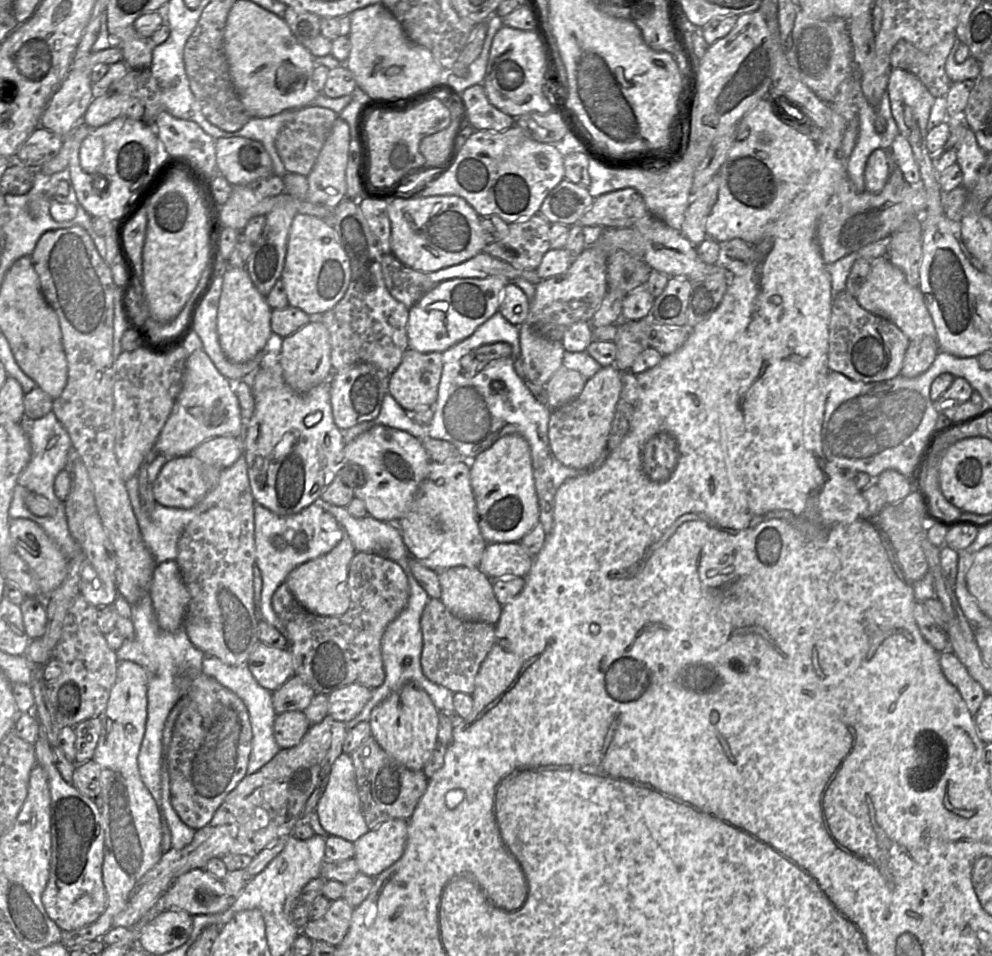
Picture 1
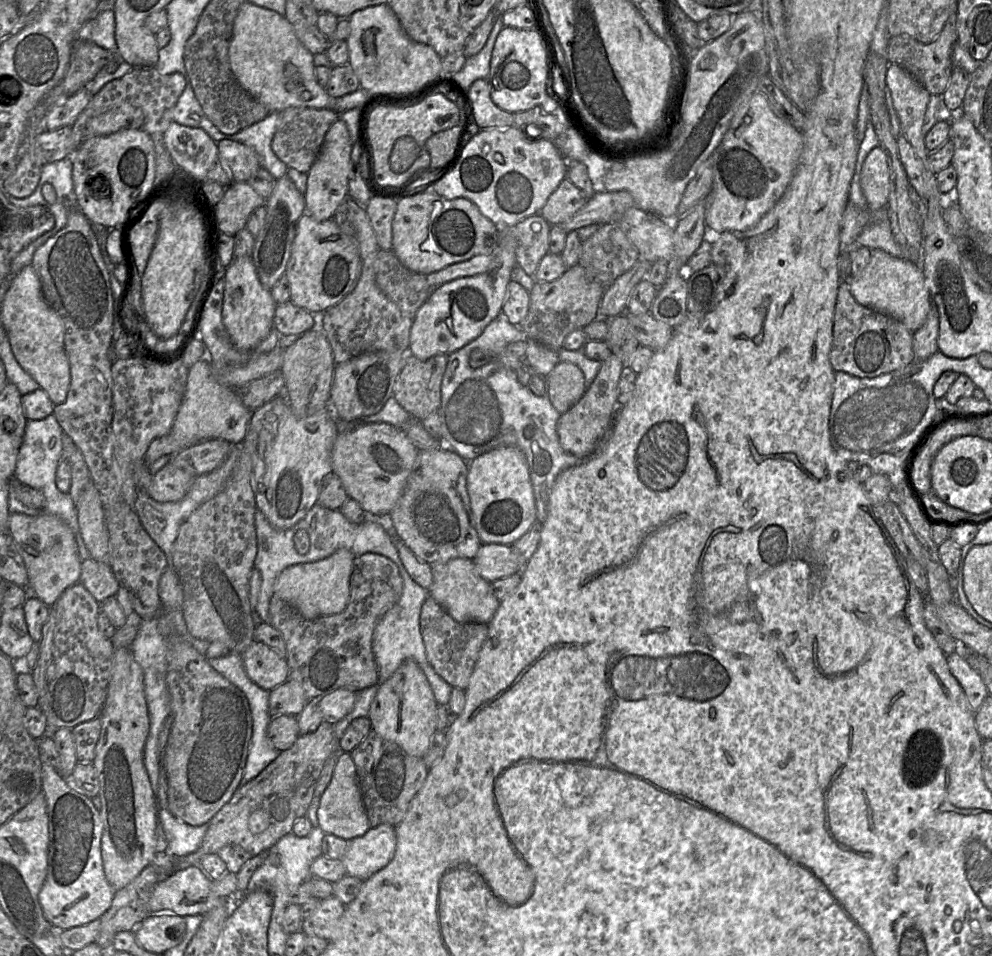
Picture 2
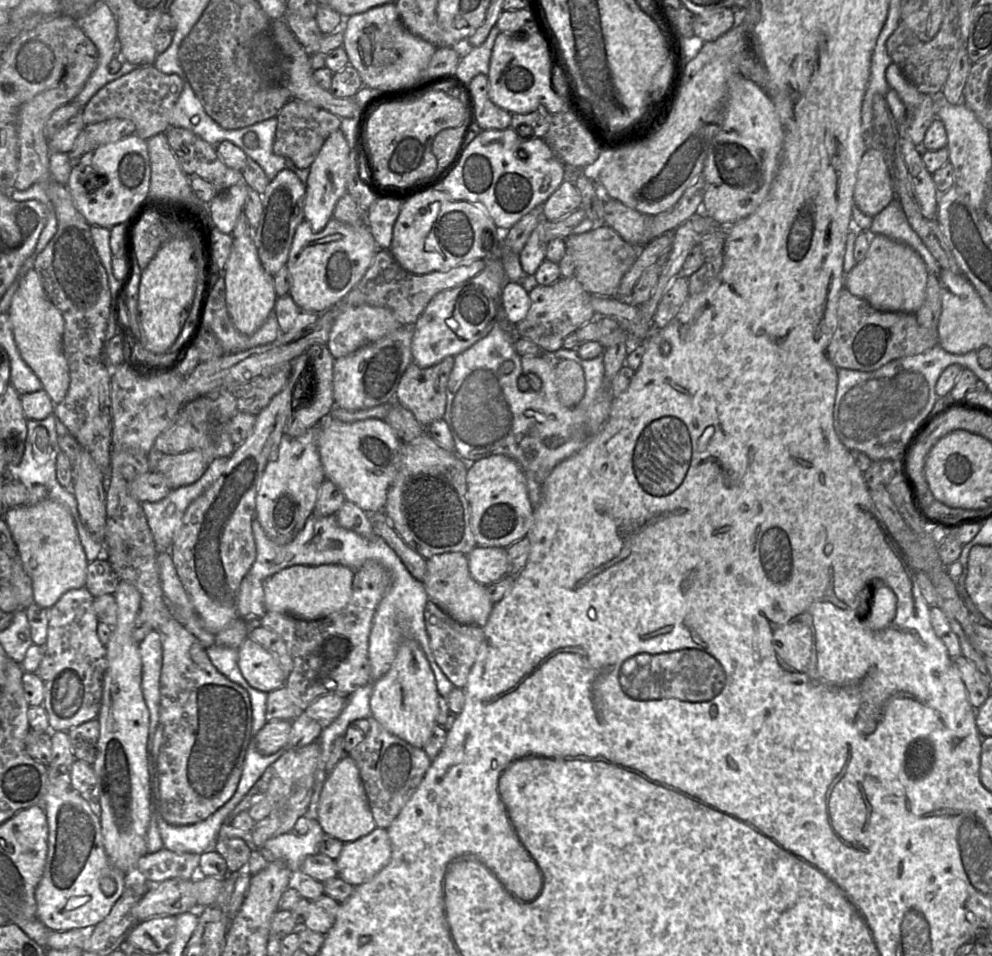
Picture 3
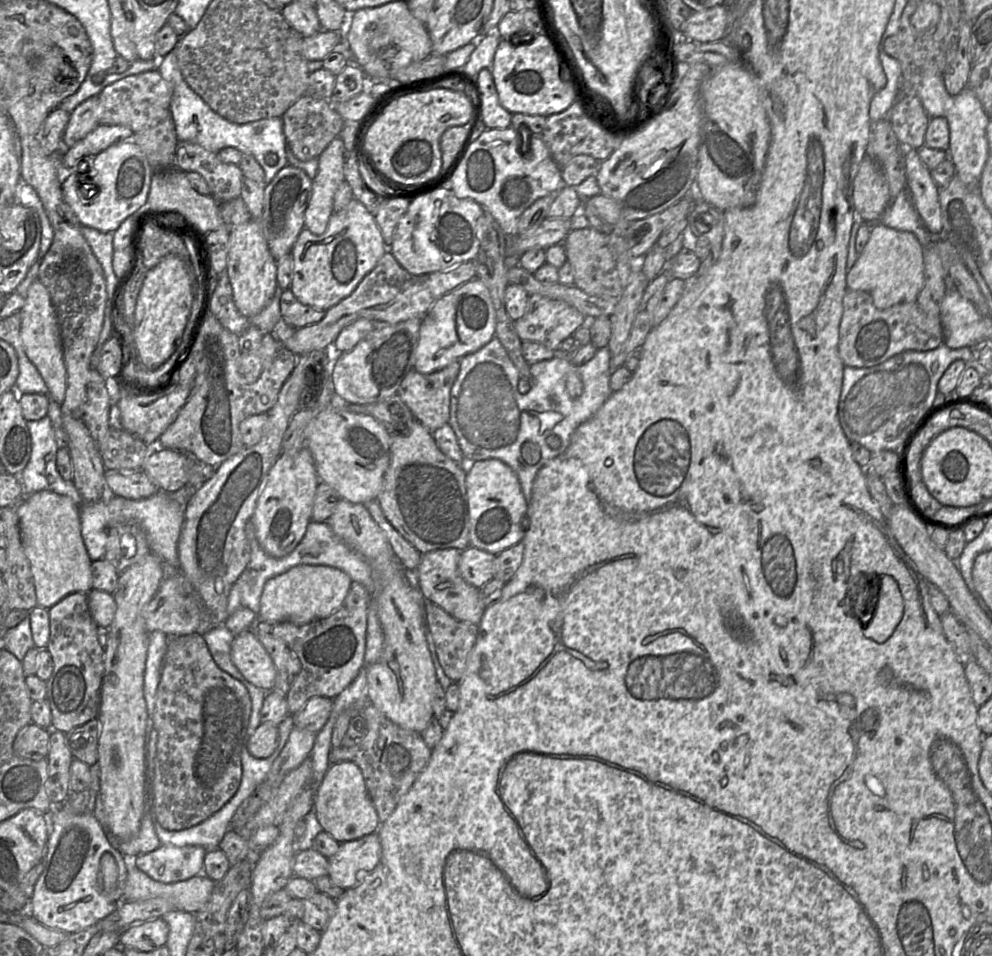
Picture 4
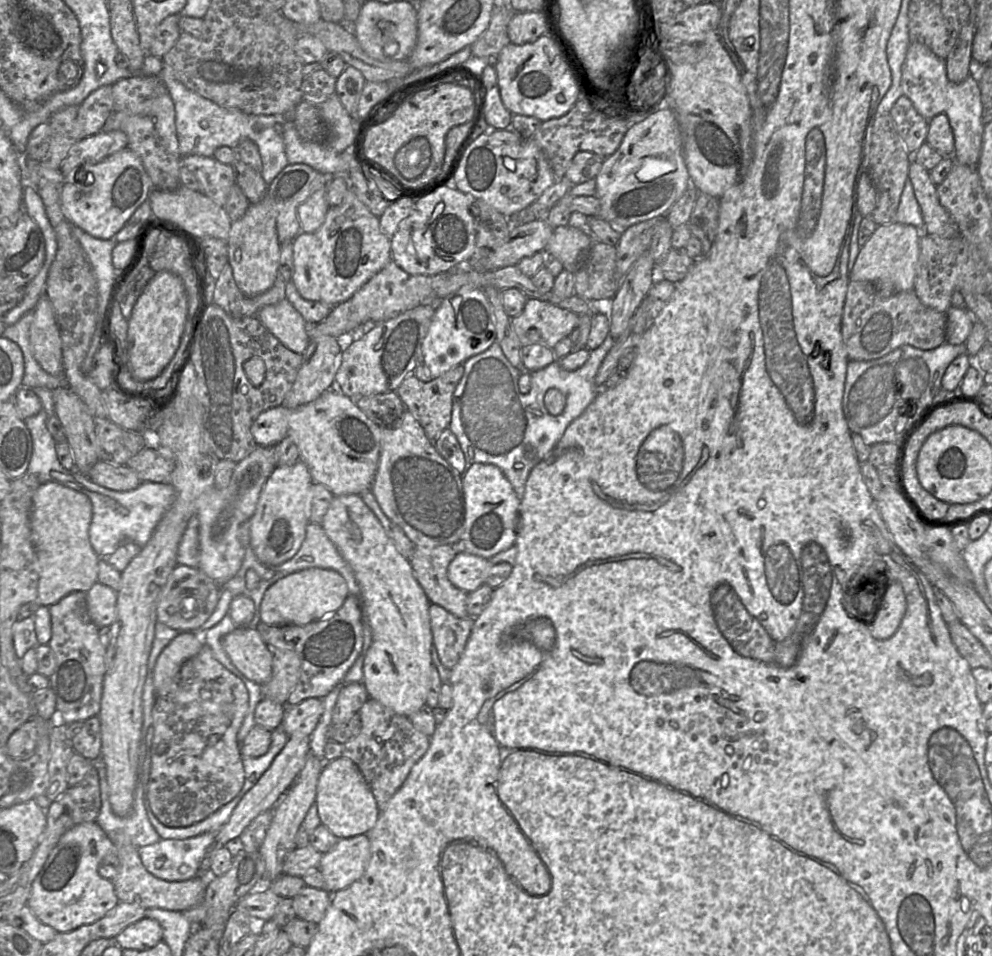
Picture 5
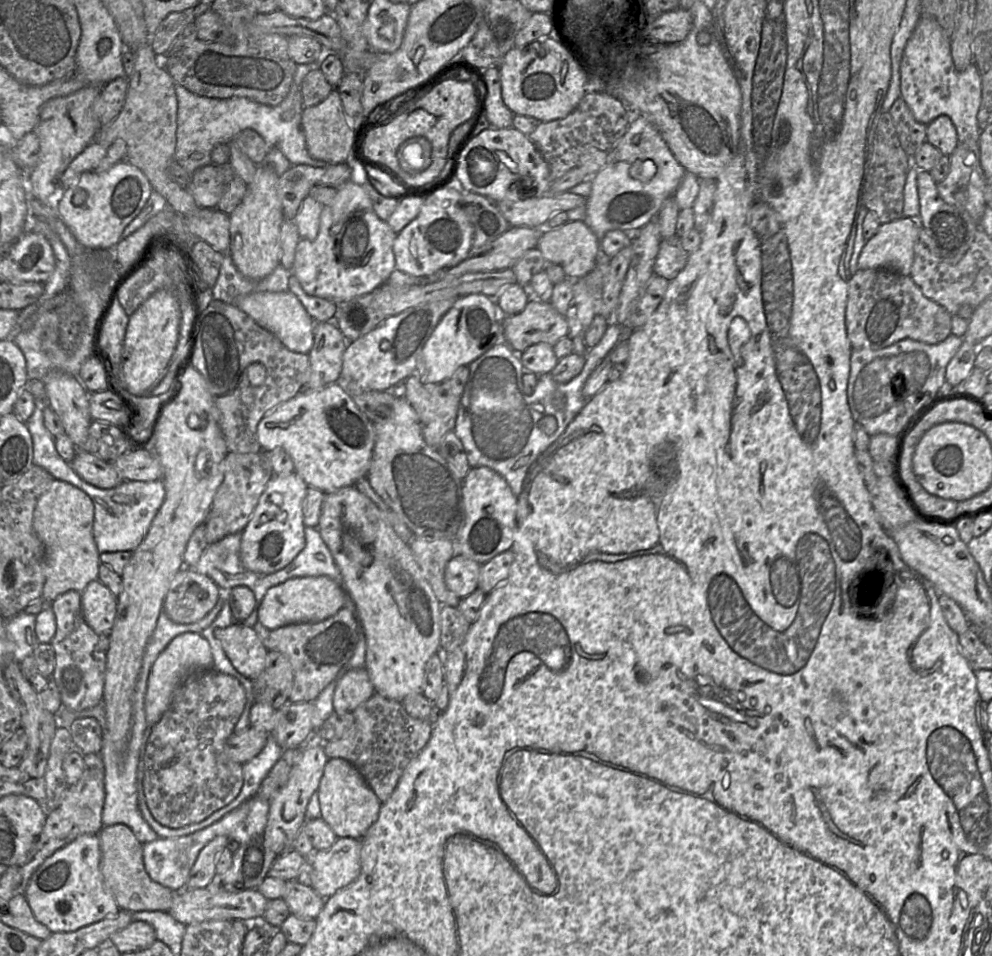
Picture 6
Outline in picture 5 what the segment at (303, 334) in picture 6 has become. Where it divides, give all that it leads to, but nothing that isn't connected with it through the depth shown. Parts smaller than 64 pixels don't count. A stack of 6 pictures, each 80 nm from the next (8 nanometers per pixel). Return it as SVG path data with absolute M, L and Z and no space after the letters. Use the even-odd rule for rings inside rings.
M287 299L262 307L256 318L289 350L298 354L306 350L310 325Z

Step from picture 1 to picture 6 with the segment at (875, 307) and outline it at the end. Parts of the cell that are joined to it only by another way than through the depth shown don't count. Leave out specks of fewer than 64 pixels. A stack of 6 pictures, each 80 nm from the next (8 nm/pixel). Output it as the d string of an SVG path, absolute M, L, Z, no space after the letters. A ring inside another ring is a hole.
M907 217L880 224L862 249L858 270L888 269L909 276L919 228L918 222Z

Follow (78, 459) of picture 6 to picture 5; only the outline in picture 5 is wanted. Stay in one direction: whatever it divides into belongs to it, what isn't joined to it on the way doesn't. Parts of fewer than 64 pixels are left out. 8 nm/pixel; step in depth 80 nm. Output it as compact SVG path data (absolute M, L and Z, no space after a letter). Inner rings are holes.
M101 460L93 465L88 477L94 483L115 491L130 491L142 483L137 473L127 465L118 465Z

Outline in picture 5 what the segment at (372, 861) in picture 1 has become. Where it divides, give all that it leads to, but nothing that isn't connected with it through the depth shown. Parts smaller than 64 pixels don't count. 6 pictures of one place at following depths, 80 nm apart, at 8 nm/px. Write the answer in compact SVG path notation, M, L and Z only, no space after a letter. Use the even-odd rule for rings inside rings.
M366 834L339 839L336 845L322 854L318 870L324 879L324 890L334 894L358 881L365 873L370 859L370 839Z

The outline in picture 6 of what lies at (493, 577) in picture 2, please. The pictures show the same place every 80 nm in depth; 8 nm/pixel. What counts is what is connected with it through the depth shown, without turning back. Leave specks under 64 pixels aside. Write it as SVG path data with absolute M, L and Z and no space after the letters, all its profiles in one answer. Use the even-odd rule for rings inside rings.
M456 553L447 563L444 581L447 588L463 599L478 588L481 564Z

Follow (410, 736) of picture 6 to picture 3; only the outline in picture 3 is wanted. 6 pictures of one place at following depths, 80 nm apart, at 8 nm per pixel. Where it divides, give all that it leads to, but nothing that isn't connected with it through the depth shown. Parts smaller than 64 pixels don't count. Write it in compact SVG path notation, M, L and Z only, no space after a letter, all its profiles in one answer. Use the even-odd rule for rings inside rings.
M369 716L368 720L370 723L370 729L366 738L349 754L345 755L349 755L358 766L376 826L388 829L420 785L432 761L426 754L424 748L414 747L398 736L392 734L385 729L373 716Z

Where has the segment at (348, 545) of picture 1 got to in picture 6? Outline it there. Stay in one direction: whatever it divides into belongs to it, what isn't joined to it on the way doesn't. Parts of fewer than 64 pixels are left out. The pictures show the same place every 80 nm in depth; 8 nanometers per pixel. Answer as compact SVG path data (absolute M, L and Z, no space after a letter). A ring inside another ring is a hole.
M320 576L294 577L273 586L265 593L258 607L258 621L268 629L287 624L319 622L344 607L344 589L331 578Z

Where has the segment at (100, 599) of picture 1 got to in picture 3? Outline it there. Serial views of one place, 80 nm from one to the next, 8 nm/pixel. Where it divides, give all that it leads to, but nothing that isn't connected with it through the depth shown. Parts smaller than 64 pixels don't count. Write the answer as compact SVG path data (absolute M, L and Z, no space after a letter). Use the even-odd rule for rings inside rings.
M99 557L88 563L85 587L94 596L114 594L119 578L106 557Z

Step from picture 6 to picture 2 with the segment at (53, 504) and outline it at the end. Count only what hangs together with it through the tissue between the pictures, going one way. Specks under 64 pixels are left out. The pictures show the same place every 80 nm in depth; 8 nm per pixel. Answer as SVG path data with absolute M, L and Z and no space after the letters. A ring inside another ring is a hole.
M10 513L9 532L24 561L29 592L52 607L66 589L80 582L82 560L78 555L75 535L69 525L56 515L31 516Z

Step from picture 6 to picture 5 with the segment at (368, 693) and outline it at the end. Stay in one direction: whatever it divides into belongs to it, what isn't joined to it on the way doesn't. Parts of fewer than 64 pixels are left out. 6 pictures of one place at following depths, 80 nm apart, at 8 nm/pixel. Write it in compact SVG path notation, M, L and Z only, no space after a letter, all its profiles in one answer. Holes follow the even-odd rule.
M363 682L343 684L332 714L332 724L341 725L359 713L369 695Z

